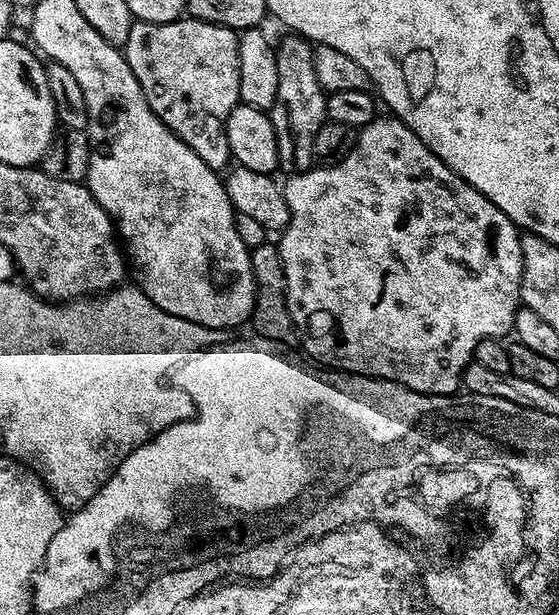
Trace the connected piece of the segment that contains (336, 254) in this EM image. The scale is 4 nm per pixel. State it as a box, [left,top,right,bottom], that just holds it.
[278,117,524,395]

